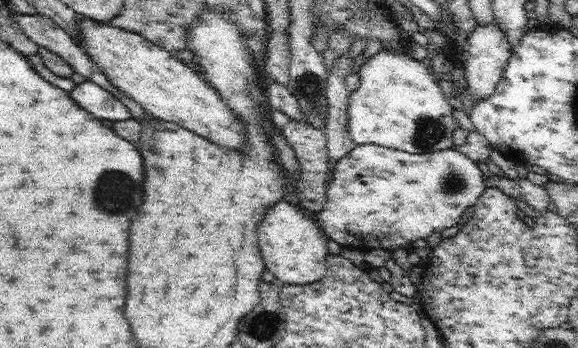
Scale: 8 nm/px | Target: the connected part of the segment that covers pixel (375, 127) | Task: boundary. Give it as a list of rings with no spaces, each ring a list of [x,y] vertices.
[[[402,48],[383,49],[378,54],[373,54],[371,58],[365,59],[364,62],[359,62],[356,73],[360,84],[358,85],[357,90],[351,93],[349,99],[350,105],[348,108],[349,130],[356,144],[371,143],[376,145],[389,146],[414,154],[429,154],[431,152],[451,149],[451,147],[454,145],[451,136],[453,136],[453,131],[457,128],[455,122],[453,121],[454,108],[451,104],[449,104],[449,100],[447,100],[448,97],[443,93],[441,86],[439,86],[439,83],[441,83],[441,77],[439,75],[435,75],[429,60],[415,60],[415,58],[412,58],[407,52],[405,52],[405,50],[402,50]]]

